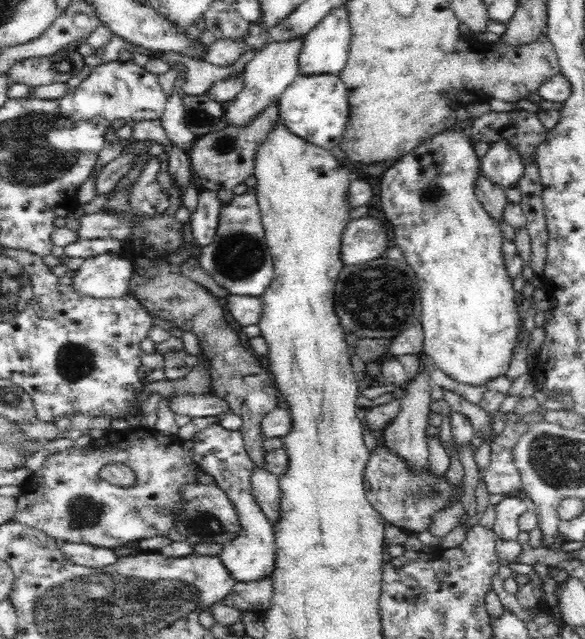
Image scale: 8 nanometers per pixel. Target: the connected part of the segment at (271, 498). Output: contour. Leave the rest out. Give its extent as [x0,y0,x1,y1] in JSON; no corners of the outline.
[251,466,280,524]

